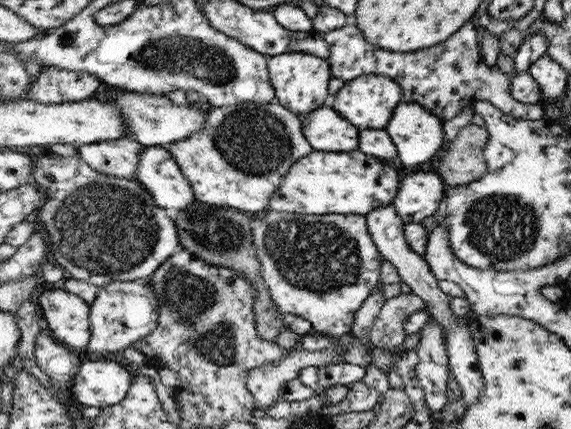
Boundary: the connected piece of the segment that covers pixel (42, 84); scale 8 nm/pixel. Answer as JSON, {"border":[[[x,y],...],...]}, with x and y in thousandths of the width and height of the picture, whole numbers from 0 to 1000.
{"border":[[[77,156],[74,177],[58,189],[49,226],[88,242],[147,235],[152,226],[165,224],[179,193],[168,172]]]}

